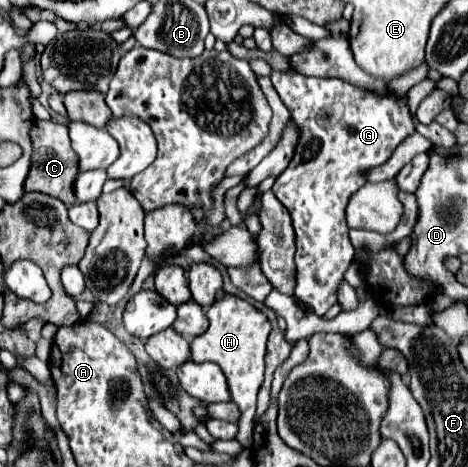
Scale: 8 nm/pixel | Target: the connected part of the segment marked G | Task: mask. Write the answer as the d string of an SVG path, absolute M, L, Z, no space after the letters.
M272 71L270 79L282 103L288 107L292 121L300 127L296 153L290 165L276 177L272 187L274 195L288 209L296 231L296 299L314 309L316 315L324 315L338 301L338 289L342 285L344 271L354 259L354 247L348 237L350 227L344 213L346 201L358 187L366 183L362 177L364 171L382 165L392 155L392 149L396 149L404 137L414 133L414 125L406 101L396 95L380 97L364 89L356 89L354 85L348 85L338 78L307 77L294 71Z

